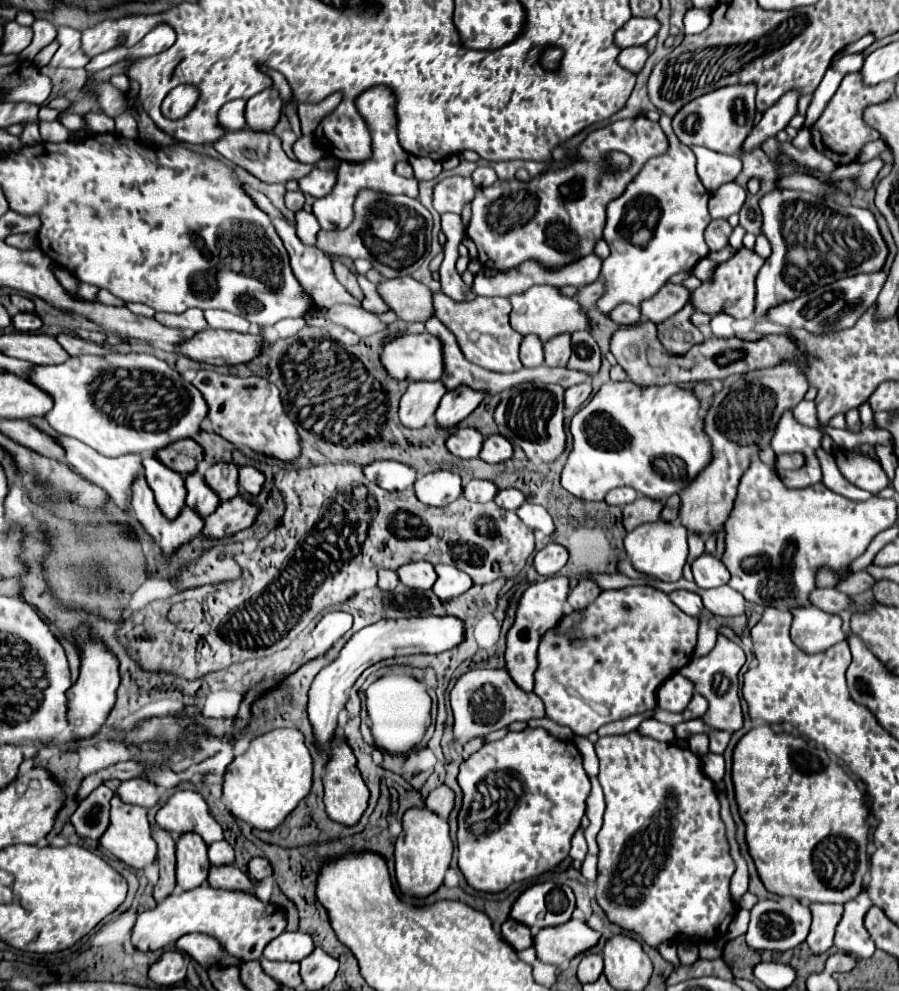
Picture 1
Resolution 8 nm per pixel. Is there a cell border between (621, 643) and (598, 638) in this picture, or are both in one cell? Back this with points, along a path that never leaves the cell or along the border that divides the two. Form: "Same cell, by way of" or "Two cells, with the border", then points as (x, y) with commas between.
Same cell, by way of (609, 635)

